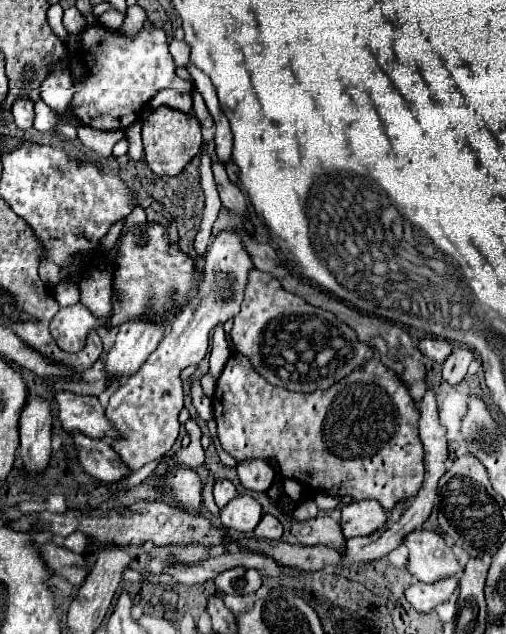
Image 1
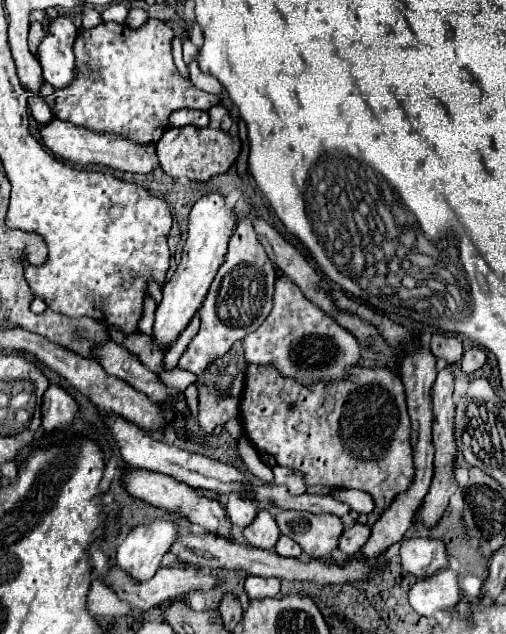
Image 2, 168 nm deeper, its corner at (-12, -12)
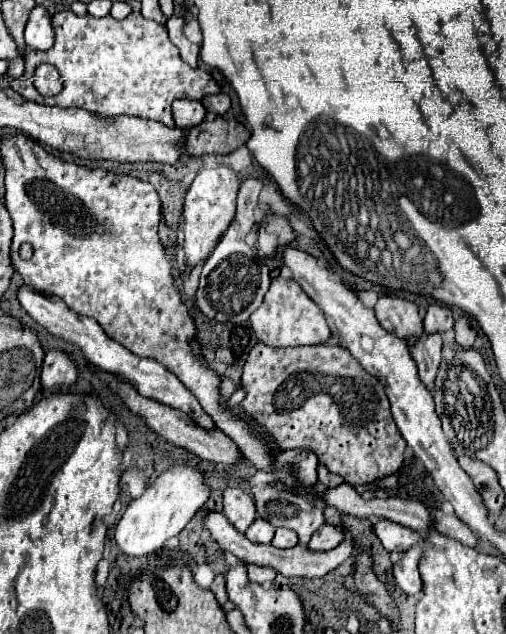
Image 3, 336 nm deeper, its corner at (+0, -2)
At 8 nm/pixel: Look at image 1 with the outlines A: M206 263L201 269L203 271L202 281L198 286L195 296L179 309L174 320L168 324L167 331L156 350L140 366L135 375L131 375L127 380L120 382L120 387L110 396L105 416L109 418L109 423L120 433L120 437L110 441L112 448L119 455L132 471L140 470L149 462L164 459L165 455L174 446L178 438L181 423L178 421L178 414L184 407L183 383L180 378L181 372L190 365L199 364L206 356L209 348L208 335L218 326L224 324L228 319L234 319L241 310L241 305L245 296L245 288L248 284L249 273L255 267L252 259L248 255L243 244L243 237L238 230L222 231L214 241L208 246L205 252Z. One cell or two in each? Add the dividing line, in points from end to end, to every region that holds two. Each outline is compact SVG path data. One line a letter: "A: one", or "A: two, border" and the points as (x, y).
A: one

